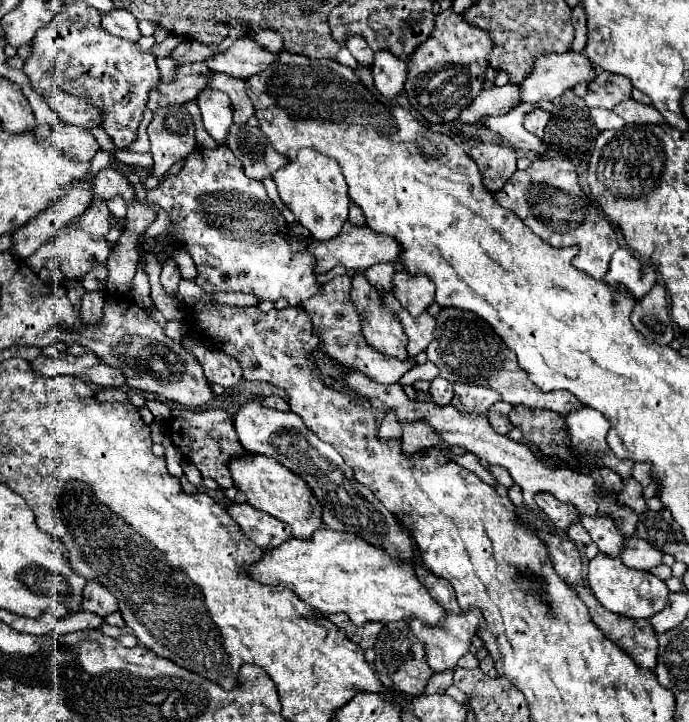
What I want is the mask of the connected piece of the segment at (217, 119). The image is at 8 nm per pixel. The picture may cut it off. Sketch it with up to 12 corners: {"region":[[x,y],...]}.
{"region":[[223,92],[197,96],[203,126],[217,144],[225,144],[233,124],[231,100]]}

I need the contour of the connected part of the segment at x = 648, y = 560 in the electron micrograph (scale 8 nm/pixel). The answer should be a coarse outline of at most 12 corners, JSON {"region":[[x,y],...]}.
{"region":[[631,536],[623,564],[651,570],[661,564],[663,552]]}

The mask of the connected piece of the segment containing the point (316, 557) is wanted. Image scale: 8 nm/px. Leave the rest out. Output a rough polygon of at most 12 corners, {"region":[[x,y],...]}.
{"region":[[323,528],[249,572],[355,626],[443,606],[411,560]]}

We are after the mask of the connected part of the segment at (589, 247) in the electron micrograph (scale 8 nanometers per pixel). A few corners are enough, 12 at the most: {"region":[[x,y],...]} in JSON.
{"region":[[539,158],[497,202],[603,280],[619,242],[575,166]]}

